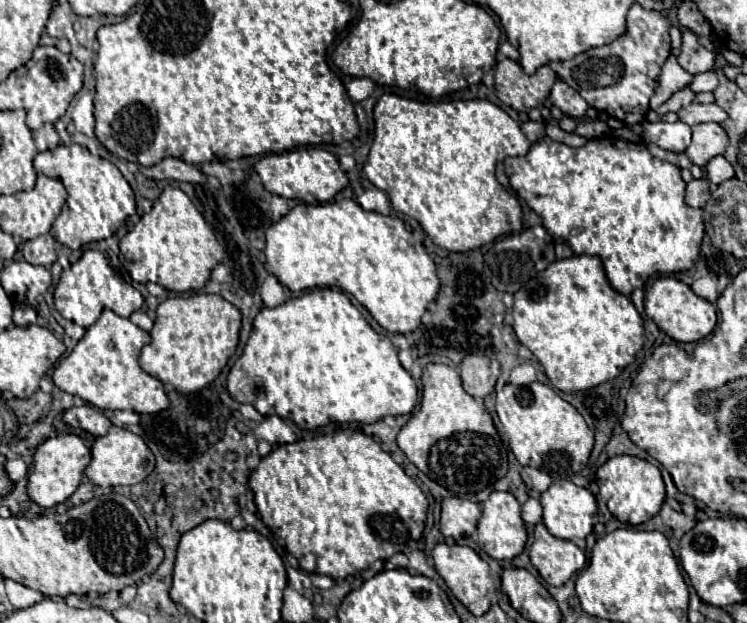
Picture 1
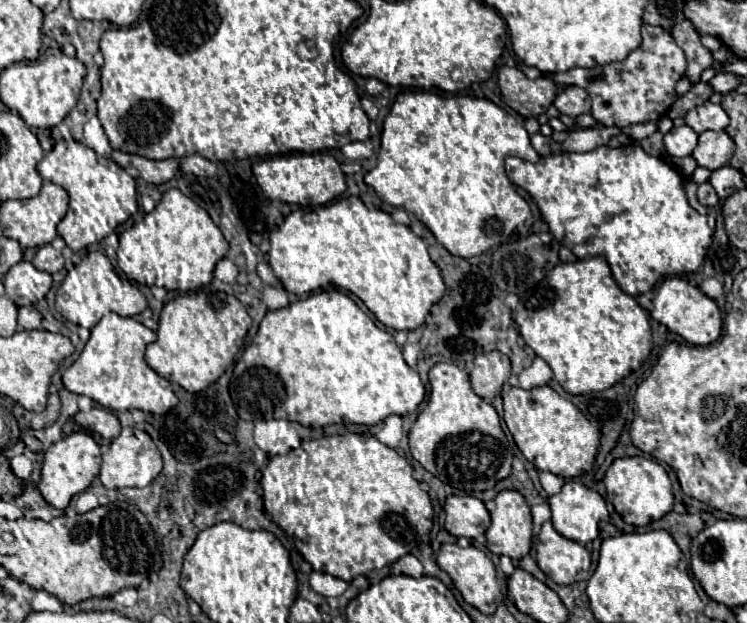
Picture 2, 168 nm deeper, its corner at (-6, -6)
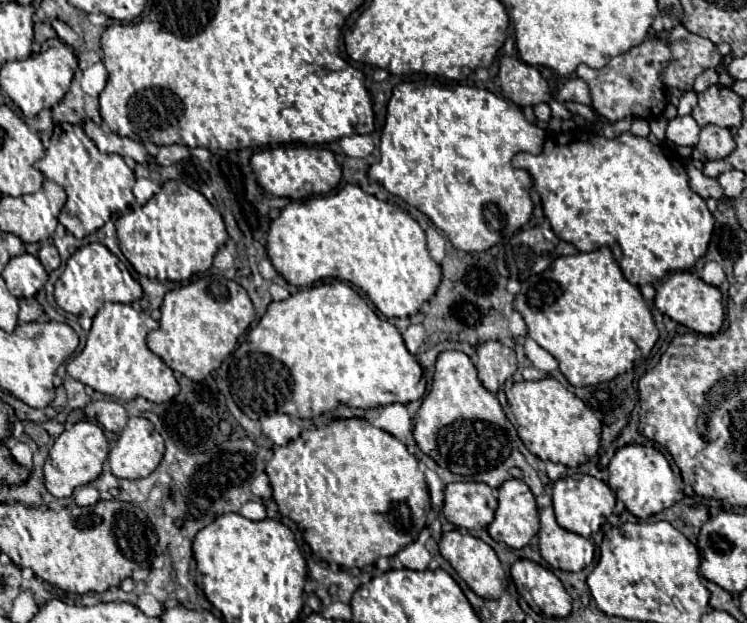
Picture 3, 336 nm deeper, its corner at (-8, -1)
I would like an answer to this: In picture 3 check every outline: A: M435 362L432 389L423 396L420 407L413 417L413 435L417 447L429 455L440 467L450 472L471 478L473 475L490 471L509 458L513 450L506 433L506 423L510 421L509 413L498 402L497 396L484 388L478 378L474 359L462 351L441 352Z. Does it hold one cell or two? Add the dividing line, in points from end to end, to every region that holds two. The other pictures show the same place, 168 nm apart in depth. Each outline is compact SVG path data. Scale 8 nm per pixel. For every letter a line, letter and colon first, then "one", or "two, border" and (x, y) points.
A: one

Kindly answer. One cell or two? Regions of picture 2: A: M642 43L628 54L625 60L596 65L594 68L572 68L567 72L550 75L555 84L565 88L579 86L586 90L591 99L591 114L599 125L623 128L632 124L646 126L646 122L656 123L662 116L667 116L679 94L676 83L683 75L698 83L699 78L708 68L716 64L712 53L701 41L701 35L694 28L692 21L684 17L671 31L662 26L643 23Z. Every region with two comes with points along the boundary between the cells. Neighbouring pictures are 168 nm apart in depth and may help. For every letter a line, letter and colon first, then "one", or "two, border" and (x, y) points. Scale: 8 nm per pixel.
A: two, border (671, 31), (673, 40), (685, 56), (685, 74)

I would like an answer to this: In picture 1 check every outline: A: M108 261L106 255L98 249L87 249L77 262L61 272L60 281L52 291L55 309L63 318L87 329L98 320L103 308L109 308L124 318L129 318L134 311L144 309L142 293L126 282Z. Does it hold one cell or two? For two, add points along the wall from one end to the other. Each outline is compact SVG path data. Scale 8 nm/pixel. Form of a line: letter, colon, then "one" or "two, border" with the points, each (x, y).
A: one

